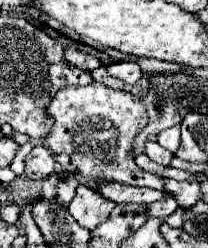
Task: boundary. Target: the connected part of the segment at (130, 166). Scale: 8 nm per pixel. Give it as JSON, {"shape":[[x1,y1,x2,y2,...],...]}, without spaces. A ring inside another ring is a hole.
{"shape":[[98,81,84,87,66,87,54,95,46,111,56,119,52,131,46,137,48,149,54,155,68,155,70,165,78,175,98,181,120,181,126,185,152,187,164,191,164,183,158,175,138,169,132,155,134,137,148,123,146,111,138,97,128,95,126,91,110,89]]}

